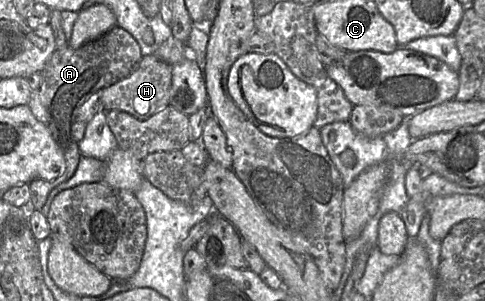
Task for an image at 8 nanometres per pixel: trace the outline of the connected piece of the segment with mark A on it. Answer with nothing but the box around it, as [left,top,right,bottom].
[27,25,142,210]

